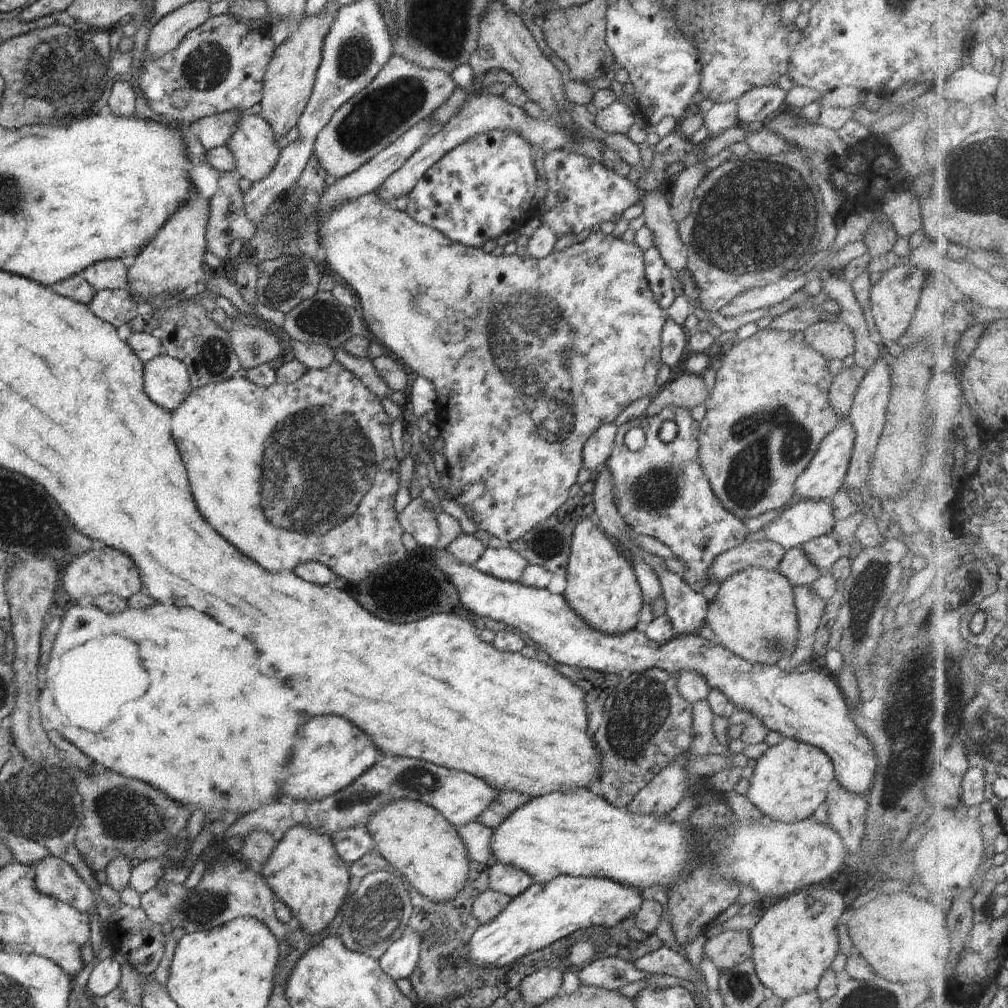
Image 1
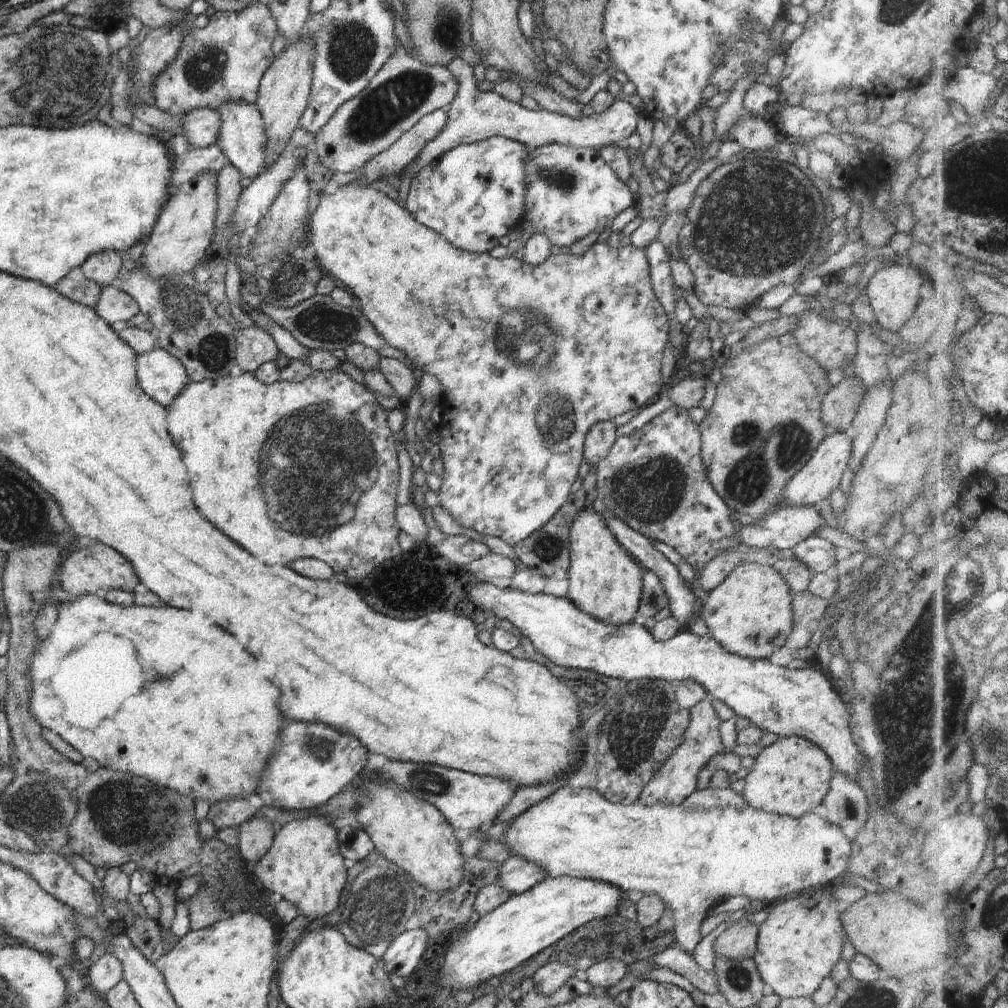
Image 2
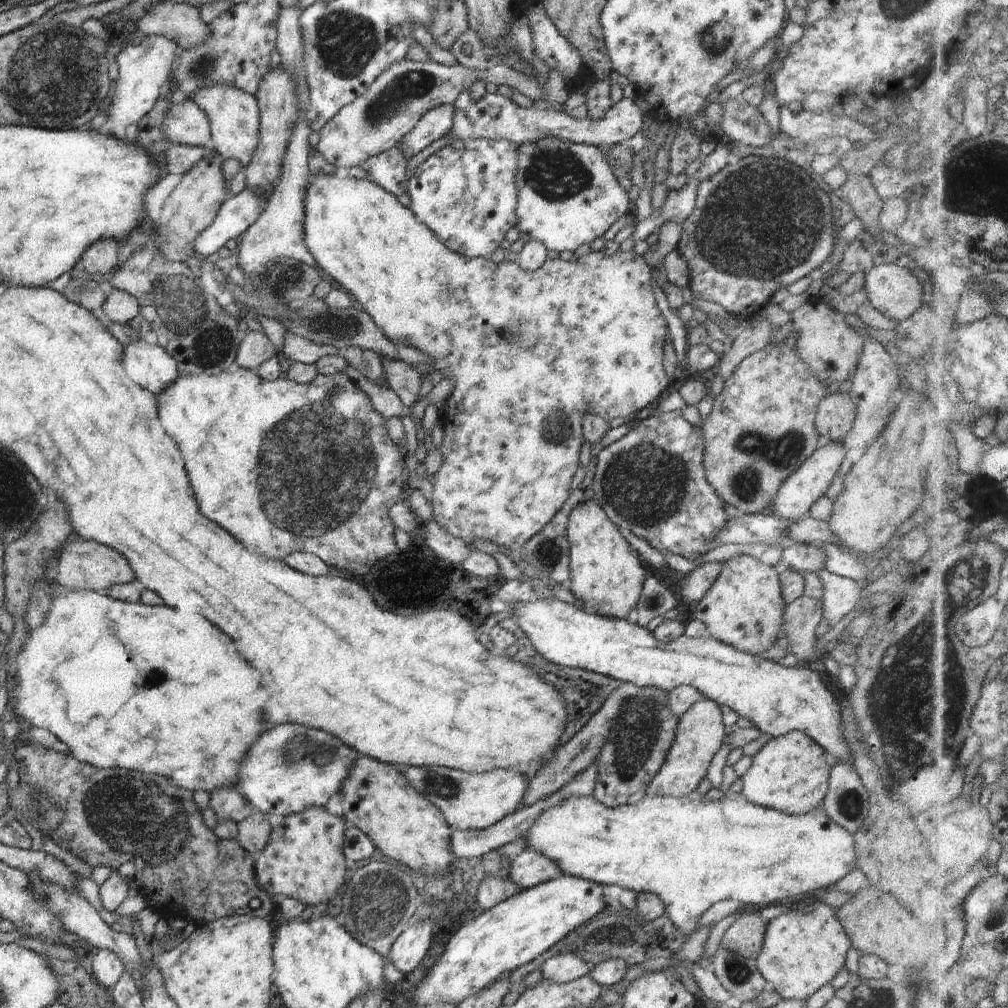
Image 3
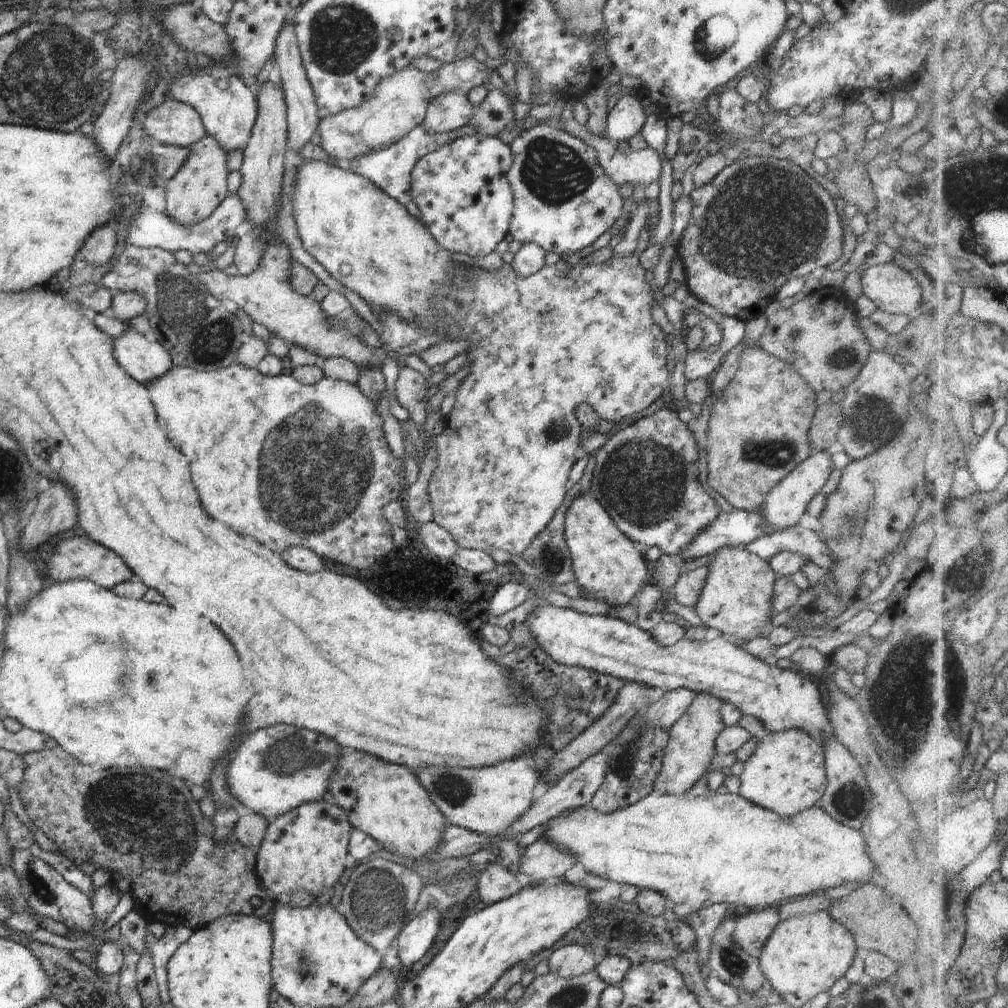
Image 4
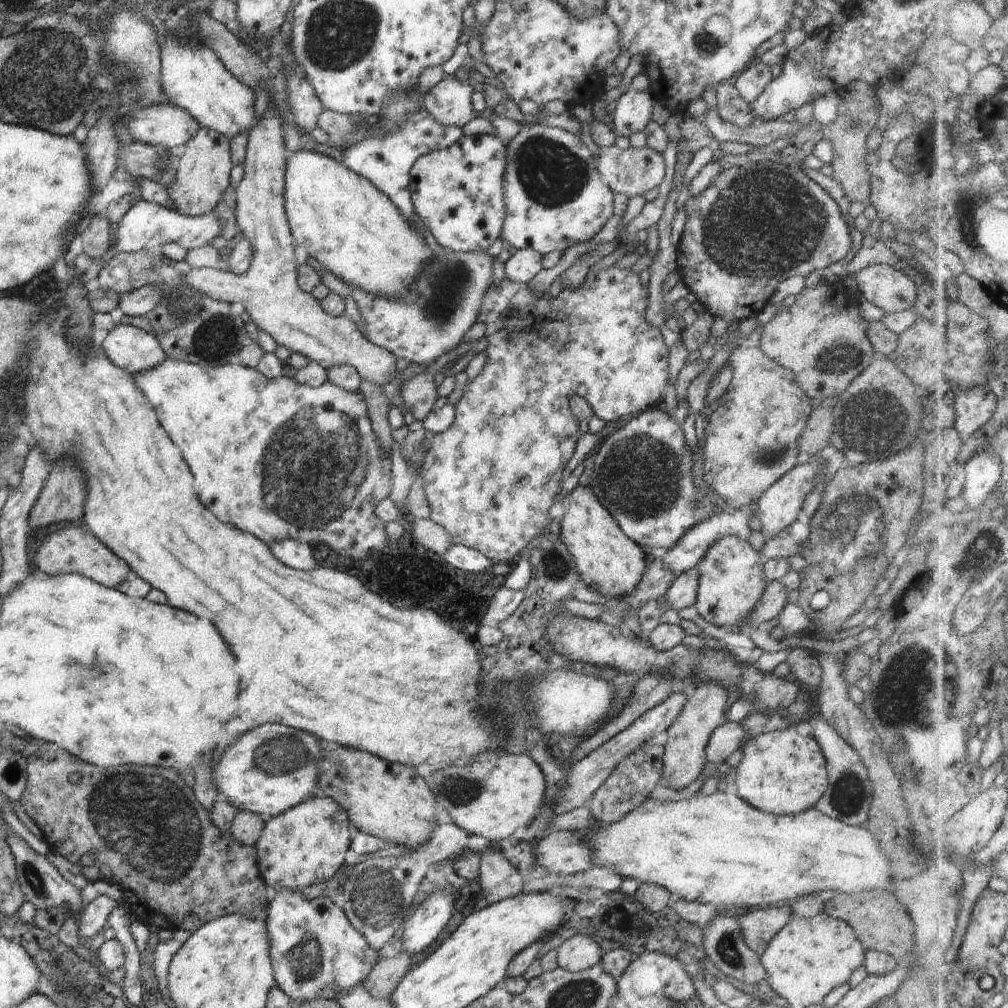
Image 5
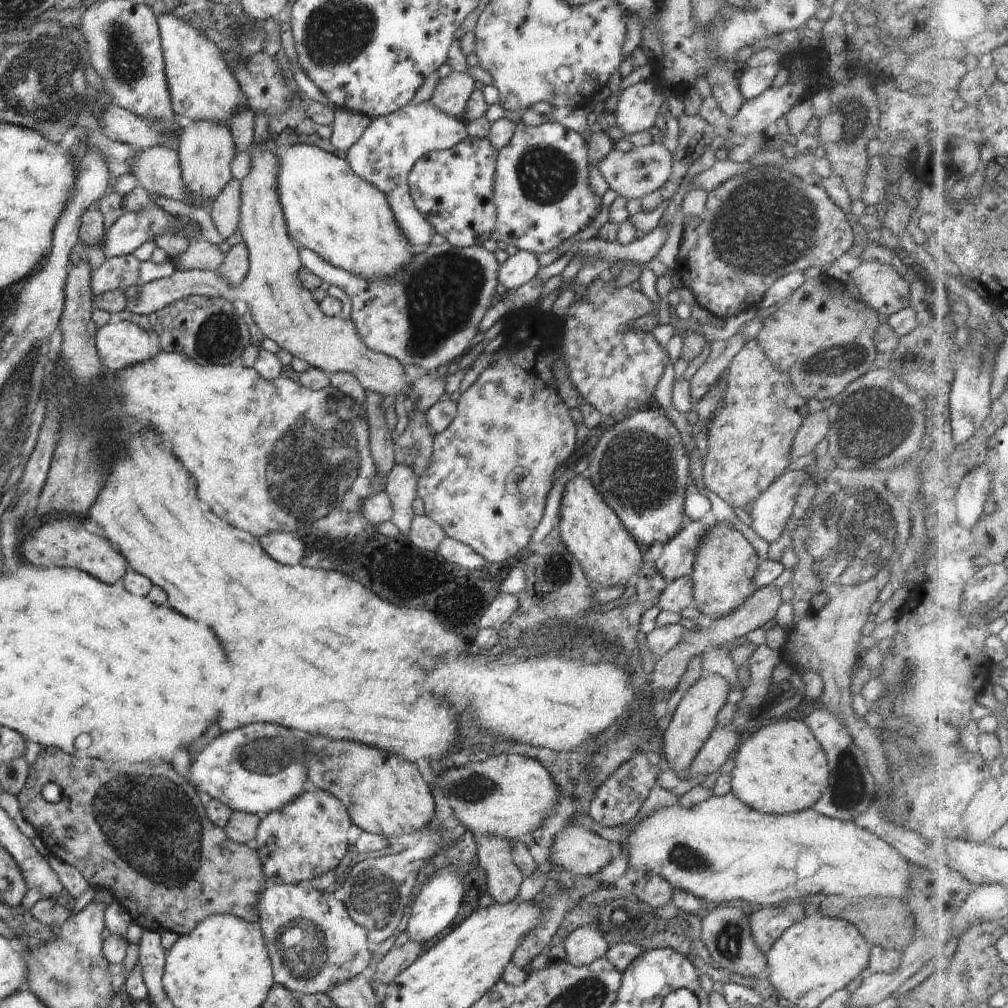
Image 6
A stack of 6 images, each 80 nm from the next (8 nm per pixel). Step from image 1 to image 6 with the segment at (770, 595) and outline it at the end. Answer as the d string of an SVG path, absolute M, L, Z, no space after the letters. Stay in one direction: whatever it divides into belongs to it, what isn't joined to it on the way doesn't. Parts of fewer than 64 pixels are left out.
M717 522L710 528L701 540L698 552L695 552L691 577L693 607L714 620L734 613L757 589L753 585L753 578L760 558L742 531L731 529L724 522Z

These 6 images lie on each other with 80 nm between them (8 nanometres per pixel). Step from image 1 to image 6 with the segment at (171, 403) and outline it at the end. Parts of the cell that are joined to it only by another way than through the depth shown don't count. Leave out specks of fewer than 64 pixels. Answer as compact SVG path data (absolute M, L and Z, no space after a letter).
M121 321L118 324L108 323L97 329L94 340L104 368L114 372L146 362L162 351L150 340L150 333L129 321Z

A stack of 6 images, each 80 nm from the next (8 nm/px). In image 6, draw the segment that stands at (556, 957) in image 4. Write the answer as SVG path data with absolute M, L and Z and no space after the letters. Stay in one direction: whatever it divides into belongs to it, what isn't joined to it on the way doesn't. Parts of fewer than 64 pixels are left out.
M594 925L574 928L572 934L563 942L566 952L564 962L575 967L592 964L605 956L612 941Z

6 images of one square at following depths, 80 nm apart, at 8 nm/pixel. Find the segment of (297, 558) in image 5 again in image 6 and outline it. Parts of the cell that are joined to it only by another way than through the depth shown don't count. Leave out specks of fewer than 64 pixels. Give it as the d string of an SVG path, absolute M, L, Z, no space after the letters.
M270 533L258 540L272 558L290 566L303 564L304 556L308 552L301 539L293 533Z

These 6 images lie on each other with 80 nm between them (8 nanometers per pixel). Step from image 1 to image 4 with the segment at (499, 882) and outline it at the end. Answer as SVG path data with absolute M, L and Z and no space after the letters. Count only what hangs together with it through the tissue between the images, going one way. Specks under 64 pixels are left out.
M540 838L525 849L519 864L520 873L524 873L531 878L532 883L528 886L536 886L562 879L564 873L568 872L568 869L572 868L576 862L565 852L565 850L559 851L553 847L551 841L546 841L544 838Z

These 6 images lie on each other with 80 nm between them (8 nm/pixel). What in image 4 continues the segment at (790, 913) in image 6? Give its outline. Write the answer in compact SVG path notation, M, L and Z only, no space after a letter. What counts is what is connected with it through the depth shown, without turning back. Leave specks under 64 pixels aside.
M778 906L756 909L738 917L731 932L732 940L754 958L759 957L773 928L782 921L777 910Z

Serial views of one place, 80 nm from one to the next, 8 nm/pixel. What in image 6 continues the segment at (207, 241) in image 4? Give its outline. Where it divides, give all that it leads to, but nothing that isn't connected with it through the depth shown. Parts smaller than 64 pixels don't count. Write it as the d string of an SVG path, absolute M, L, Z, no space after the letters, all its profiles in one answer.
M156 204L140 211L126 211L106 230L102 250L106 258L132 254L144 242L172 231L174 222L175 218Z

